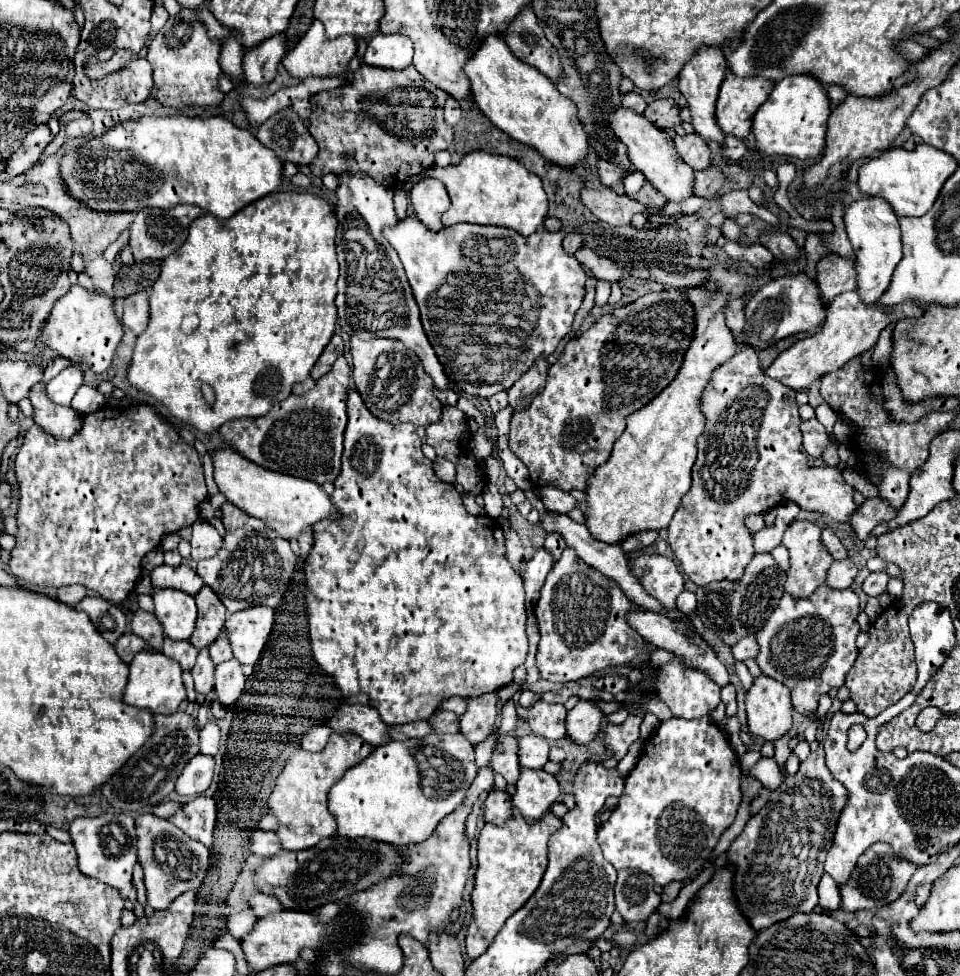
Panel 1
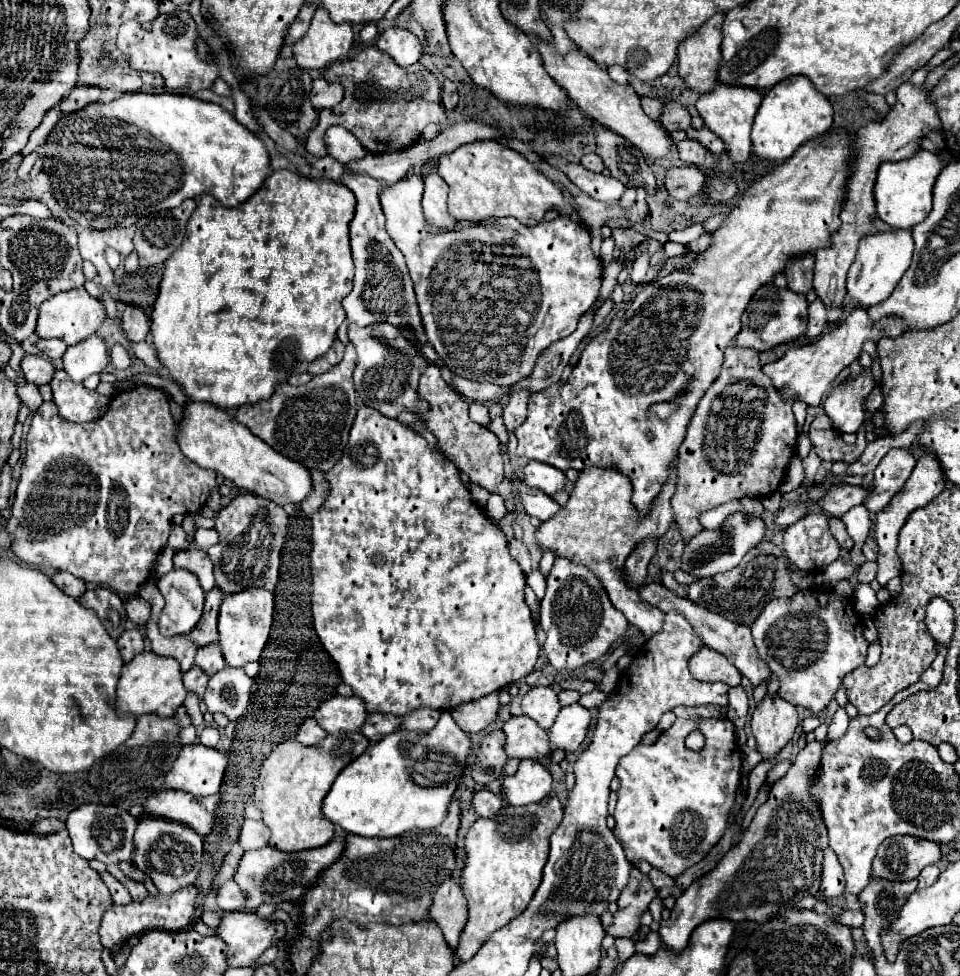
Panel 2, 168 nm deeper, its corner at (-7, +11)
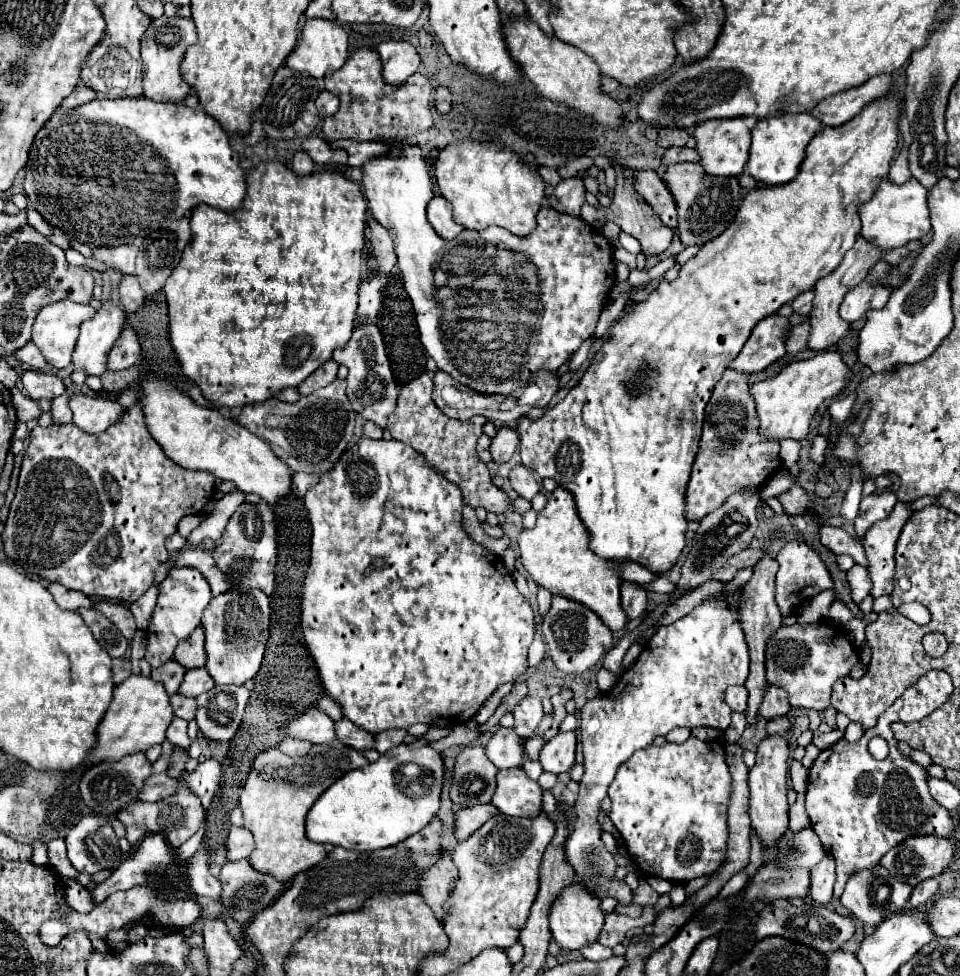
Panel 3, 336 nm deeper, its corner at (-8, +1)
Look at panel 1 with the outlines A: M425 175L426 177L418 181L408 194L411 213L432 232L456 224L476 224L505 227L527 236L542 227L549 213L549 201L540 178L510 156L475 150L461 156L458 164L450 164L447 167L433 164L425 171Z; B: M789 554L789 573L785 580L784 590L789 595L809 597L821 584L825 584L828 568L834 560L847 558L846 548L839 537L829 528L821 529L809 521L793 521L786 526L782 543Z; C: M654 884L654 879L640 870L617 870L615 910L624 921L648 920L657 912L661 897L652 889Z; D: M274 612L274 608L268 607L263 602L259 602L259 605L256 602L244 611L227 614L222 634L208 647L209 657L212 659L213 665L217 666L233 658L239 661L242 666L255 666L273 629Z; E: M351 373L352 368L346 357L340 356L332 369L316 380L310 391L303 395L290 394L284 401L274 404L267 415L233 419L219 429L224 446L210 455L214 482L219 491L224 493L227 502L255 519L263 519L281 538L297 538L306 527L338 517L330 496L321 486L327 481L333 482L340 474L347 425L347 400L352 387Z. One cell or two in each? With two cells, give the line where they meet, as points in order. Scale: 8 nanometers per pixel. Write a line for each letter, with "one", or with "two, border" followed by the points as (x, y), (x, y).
A: two, border (426, 176), (437, 178), (443, 184), (448, 195), (449, 206), (440, 218), (443, 227)
B: two, border (821, 529), (820, 541), (835, 559)
C: one
D: two, border (224, 631), (229, 644), (233, 657)
E: two, border (224, 445), (231, 446), (257, 465), (312, 480), (320, 486)

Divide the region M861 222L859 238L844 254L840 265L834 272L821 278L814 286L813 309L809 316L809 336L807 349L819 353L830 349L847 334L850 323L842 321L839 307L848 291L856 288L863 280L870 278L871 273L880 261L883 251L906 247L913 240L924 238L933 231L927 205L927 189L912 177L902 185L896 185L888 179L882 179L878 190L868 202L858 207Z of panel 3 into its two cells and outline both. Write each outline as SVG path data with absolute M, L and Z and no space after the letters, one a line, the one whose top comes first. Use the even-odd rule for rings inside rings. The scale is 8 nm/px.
M914 177L902 185L882 179L872 198L858 207L858 217L861 222L859 237L882 251L906 247L909 242L922 239L933 231L927 205L927 189L915 181Z
M862 237L856 240L856 243L850 247L850 250L844 254L844 258L840 265L836 267L834 272L828 274L825 278L821 278L814 286L813 309L809 316L809 336L807 341L807 349L819 353L830 349L831 346L837 344L845 334L847 334L850 323L842 321L839 315L839 307L842 304L848 291L856 288L863 280L870 278L868 272L871 273L877 263L880 261L883 251L877 249L870 242L864 241Z

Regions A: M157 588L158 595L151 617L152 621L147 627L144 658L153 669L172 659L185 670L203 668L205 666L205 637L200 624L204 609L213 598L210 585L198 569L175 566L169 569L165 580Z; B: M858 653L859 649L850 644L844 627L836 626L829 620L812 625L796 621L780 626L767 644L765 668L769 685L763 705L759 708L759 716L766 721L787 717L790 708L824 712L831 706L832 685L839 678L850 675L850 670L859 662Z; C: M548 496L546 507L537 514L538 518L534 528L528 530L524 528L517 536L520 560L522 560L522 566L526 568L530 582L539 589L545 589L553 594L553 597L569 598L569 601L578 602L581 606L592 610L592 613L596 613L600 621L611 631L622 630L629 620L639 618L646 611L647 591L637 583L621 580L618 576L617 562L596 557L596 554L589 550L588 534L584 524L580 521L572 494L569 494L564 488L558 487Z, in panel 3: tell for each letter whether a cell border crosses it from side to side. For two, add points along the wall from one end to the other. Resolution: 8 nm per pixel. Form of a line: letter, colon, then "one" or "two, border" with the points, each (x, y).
A: two, border (199, 627), (196, 627), (175, 646), (172, 651), (173, 658)
B: two, border (769, 684), (778, 685), (784, 690), (788, 695), (788, 703), (791, 707)
C: two, border (623, 581), (619, 586), (619, 604), (628, 620)

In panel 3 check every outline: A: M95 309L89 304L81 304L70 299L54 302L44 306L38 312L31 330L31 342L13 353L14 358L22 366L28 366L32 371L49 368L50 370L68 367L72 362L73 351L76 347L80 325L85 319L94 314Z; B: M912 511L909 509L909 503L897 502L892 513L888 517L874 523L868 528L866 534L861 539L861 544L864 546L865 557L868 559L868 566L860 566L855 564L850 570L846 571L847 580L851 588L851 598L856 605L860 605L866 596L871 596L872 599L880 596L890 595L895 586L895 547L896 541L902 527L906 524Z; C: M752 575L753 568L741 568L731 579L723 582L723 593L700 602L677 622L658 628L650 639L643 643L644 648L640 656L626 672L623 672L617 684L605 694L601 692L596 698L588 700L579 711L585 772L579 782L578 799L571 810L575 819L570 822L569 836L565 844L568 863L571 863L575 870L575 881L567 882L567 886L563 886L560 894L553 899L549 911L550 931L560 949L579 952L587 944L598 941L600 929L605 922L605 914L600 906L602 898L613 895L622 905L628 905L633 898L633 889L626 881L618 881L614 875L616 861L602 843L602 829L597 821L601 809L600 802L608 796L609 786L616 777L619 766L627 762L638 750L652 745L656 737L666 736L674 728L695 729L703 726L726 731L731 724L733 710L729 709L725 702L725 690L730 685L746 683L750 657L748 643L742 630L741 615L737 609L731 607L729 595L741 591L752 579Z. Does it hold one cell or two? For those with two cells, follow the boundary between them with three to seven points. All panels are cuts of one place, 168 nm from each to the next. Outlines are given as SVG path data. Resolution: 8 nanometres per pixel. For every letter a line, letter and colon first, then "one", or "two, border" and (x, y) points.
A: two, border (31, 340), (41, 354), (48, 367)
B: two, border (867, 567), (871, 582), (869, 595)
C: two, border (575, 881), (580, 881), (601, 898)

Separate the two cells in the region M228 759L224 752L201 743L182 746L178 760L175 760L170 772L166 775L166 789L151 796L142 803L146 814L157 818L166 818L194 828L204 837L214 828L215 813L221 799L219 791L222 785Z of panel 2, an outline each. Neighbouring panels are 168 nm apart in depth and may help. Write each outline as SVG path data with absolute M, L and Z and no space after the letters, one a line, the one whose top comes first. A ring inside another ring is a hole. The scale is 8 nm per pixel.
M201 743L182 746L178 760L175 760L166 775L166 789L183 790L192 796L204 797L218 794L222 785L228 759L224 752Z
M163 789L142 803L146 814L157 818L166 818L194 828L204 837L214 828L215 813L221 795L197 797L189 792L175 789Z

